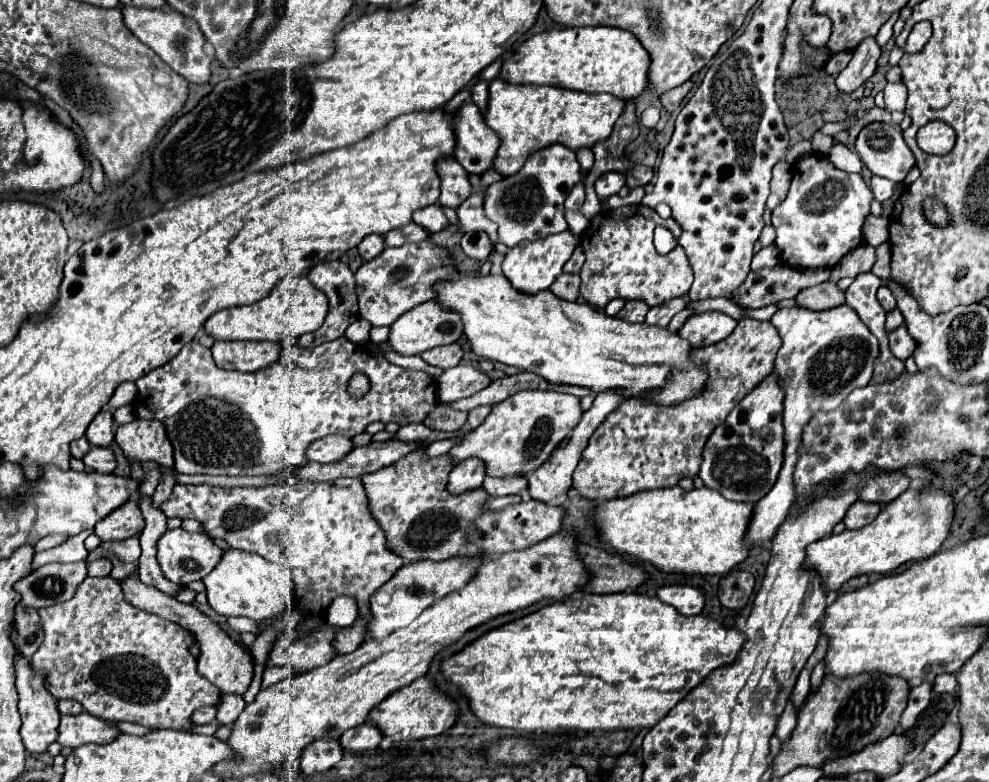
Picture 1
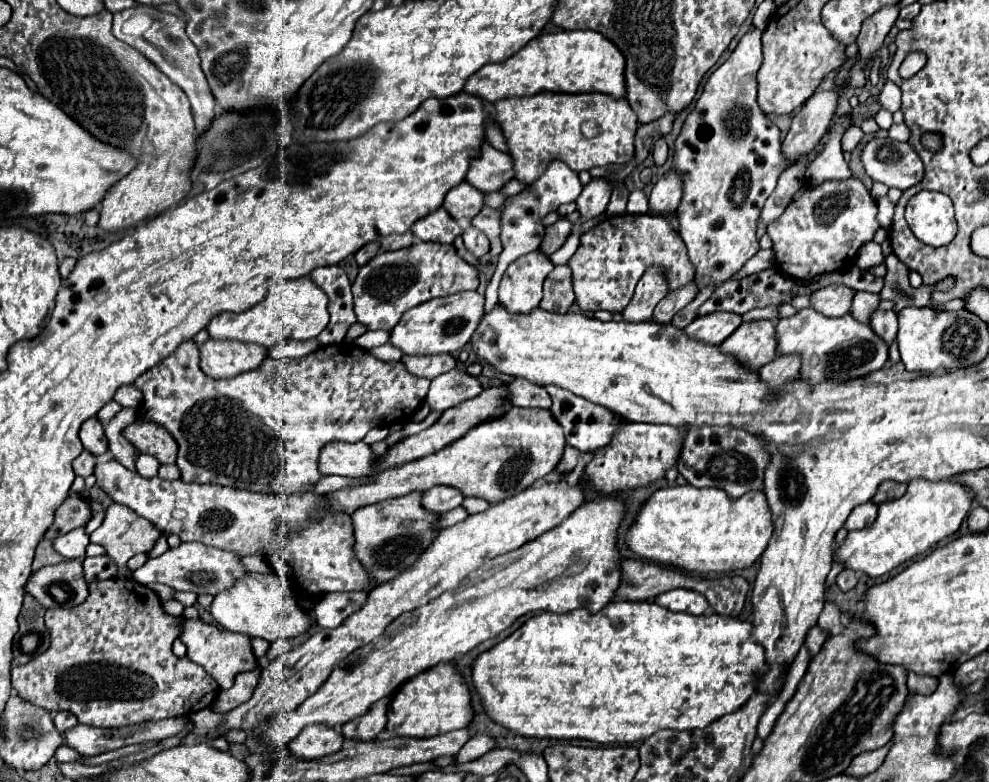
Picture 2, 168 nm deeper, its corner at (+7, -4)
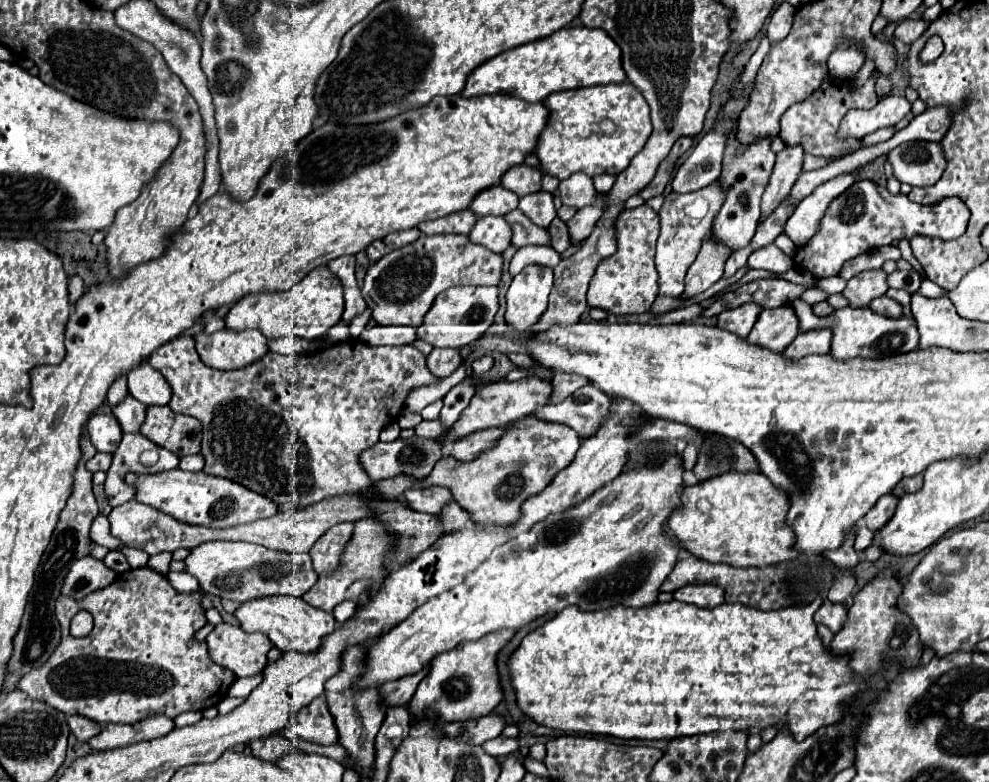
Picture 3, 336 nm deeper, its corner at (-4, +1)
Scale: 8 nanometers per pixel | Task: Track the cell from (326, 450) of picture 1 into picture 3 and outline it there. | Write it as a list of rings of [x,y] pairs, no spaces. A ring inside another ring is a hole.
[[[411,436],[407,440],[393,440],[393,442],[379,442],[375,444],[375,448],[369,448],[367,452],[363,452],[363,468],[365,472],[371,476],[371,480],[379,482],[379,480],[387,480],[387,478],[395,478],[399,474],[411,476],[415,480],[423,480],[431,474],[433,466],[443,458],[443,446],[437,440],[431,438],[419,438],[419,436]]]

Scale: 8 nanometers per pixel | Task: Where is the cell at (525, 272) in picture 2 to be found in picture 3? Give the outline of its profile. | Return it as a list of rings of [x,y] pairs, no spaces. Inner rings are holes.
[[[527,266],[521,274],[517,274],[507,292],[507,312],[505,322],[515,328],[515,332],[525,332],[531,328],[541,314],[547,310],[547,298],[553,288],[553,270],[543,266]]]

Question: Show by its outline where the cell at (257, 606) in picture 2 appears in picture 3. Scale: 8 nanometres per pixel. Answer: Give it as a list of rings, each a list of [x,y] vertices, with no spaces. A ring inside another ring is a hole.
[[[271,596],[263,600],[251,600],[243,604],[235,616],[241,622],[241,628],[245,632],[263,632],[269,636],[275,648],[281,652],[299,652],[299,654],[313,654],[321,648],[325,634],[329,636],[335,630],[335,618],[333,614],[319,612],[317,608],[311,608],[309,604],[303,604],[303,600],[291,598],[291,596]]]

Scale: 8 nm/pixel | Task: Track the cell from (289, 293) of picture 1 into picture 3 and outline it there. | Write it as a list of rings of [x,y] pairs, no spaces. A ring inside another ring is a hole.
[[[319,266],[287,292],[253,292],[243,296],[237,304],[233,304],[233,308],[225,316],[225,324],[231,330],[257,328],[269,340],[281,336],[315,340],[323,336],[323,332],[327,332],[333,324],[337,324],[341,320],[341,314],[343,314],[341,280],[335,274],[331,274],[327,266]]]

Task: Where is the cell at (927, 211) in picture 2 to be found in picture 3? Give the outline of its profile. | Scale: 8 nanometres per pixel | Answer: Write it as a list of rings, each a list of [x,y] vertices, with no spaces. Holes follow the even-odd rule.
[[[861,180],[855,182],[843,196],[835,198],[831,202],[831,208],[827,210],[827,216],[823,218],[823,224],[813,240],[809,240],[807,246],[797,248],[795,252],[795,268],[809,270],[817,278],[829,278],[837,276],[841,272],[841,266],[857,258],[863,252],[869,252],[873,248],[881,248],[899,240],[911,240],[913,236],[937,236],[941,240],[953,240],[959,238],[969,222],[969,208],[959,200],[941,200],[939,204],[931,208],[923,208],[921,204],[911,202],[903,194],[891,194],[887,188]]]

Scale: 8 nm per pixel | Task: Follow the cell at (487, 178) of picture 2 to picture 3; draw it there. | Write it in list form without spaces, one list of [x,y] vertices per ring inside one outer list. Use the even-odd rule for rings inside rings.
[[[521,164],[521,166],[511,168],[511,172],[507,172],[503,176],[501,186],[505,186],[507,190],[515,192],[521,198],[521,196],[527,196],[527,194],[541,192],[541,178],[543,178],[541,170],[529,168],[527,164]]]

